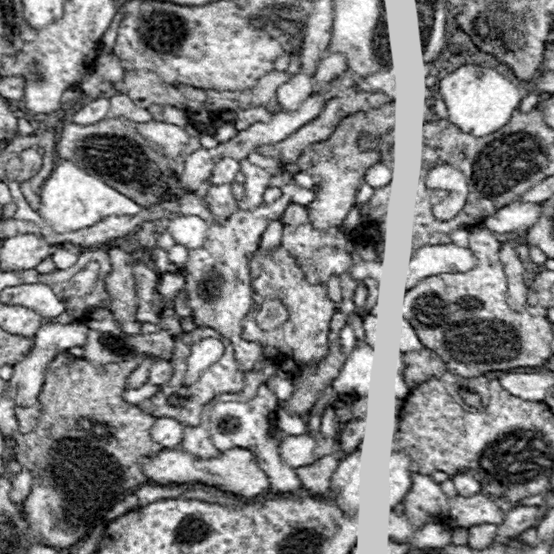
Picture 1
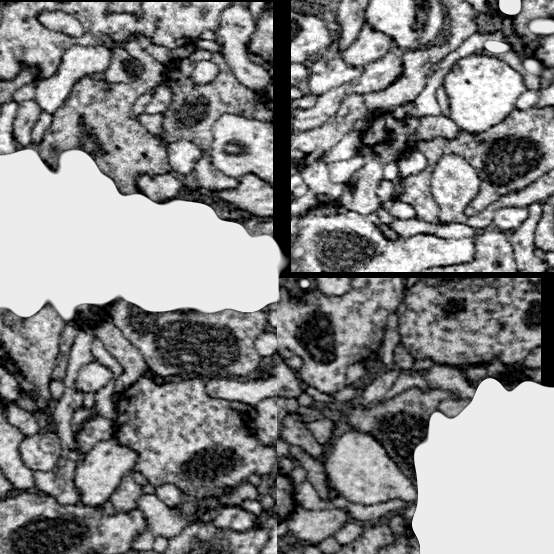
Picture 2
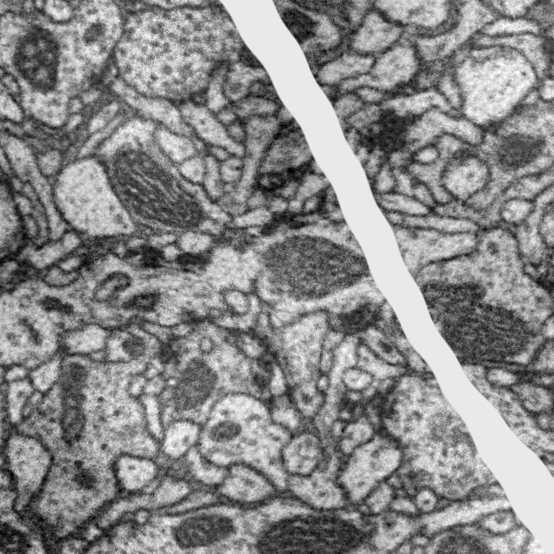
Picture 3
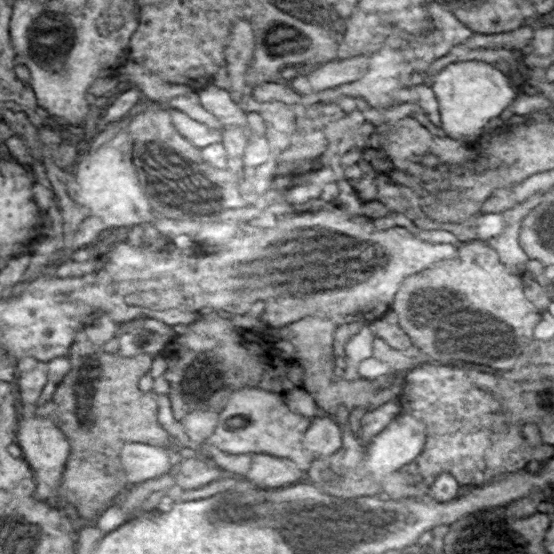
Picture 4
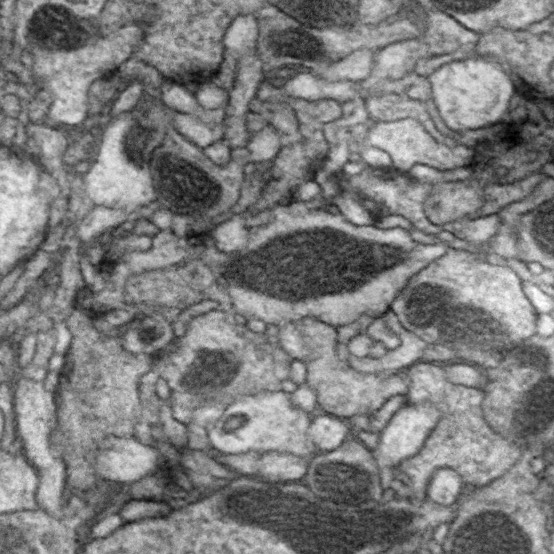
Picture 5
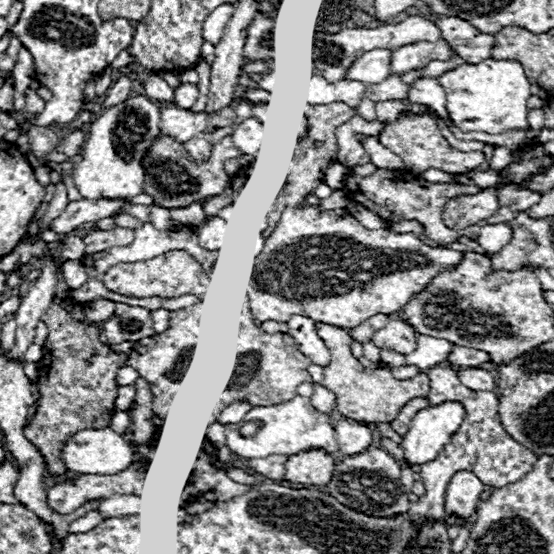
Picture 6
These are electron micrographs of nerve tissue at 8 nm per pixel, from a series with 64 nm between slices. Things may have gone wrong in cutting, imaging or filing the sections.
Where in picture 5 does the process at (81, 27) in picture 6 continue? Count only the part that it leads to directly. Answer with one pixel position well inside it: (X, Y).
(62, 35)

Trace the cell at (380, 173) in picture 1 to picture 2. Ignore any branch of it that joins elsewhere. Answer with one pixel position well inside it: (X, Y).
(414, 162)

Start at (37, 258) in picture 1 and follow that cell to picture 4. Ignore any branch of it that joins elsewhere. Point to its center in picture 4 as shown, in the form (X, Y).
(90, 230)

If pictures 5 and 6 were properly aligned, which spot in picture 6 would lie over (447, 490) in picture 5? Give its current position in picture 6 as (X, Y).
(466, 495)

